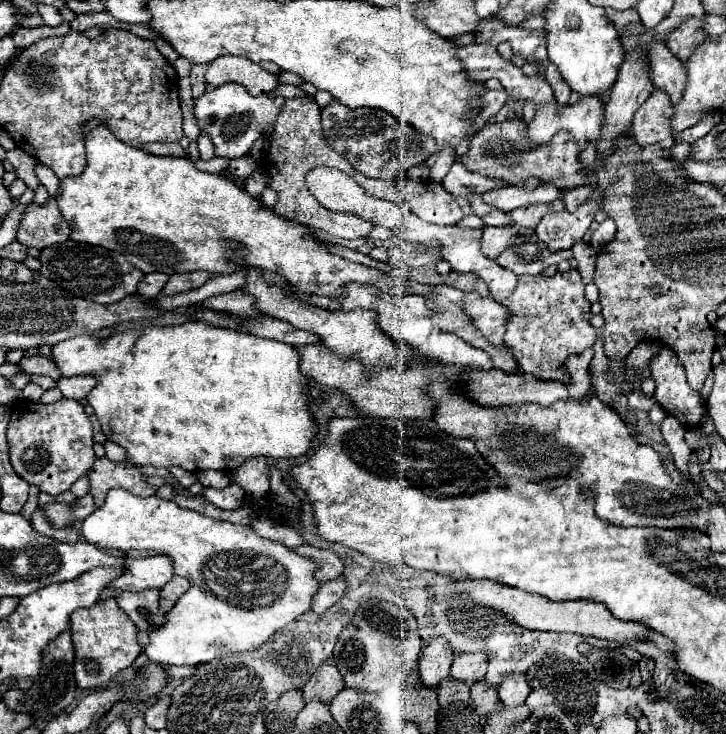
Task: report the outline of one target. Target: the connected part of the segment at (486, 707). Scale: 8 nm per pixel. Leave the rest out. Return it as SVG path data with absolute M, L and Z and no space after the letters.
M480 679L480 683L472 683L470 697L472 697L478 713L482 713L482 715L488 715L496 709L502 709L502 703L498 699L498 689L488 685L484 679Z

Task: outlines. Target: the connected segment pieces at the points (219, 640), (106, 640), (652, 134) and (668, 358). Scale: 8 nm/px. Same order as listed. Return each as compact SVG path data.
M110 489L106 493L104 505L82 521L82 537L86 543L104 549L158 551L172 559L176 575L186 577L192 585L198 585L202 589L210 587L208 605L174 605L166 613L166 621L148 633L148 645L144 647L144 651L150 661L162 665L198 665L230 653L252 651L268 641L268 637L276 629L300 619L306 611L310 611L312 595L318 589L318 581L314 579L316 565L312 559L294 553L282 543L258 537L246 525L206 517L198 511L184 509L174 501L166 501L156 495L144 499L124 489Z
M114 597L100 601L88 609L76 609L70 615L70 631L74 641L74 677L80 689L106 687L122 669L130 667L142 651L136 637L136 625L118 607Z
M654 91L644 107L640 107L632 121L632 137L642 147L658 145L664 151L668 151L674 145L672 129L672 101L664 91Z
M664 347L664 351L650 361L650 371L656 383L654 399L664 407L664 411L676 415L686 429L700 429L706 415L706 403L698 391L690 389L676 353Z

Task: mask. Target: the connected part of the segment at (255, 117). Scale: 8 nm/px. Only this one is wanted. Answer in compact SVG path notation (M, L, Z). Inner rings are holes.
M226 83L212 91L206 91L196 103L194 113L198 119L198 127L206 131L214 141L214 151L220 157L242 157L248 153L248 149L254 145L256 139L260 139L268 129L274 127L280 107L284 107L284 97L270 97L270 95L258 95L252 97L242 85L238 83Z

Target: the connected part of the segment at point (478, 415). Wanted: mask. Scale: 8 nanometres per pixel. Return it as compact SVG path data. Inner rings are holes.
M576 355L568 357L564 363L564 371L568 371L570 381L568 399L556 401L548 407L540 407L538 403L522 403L520 407L504 407L504 411L496 411L496 407L476 407L472 399L464 399L464 395L456 395L452 391L452 383L432 383L428 387L428 395L436 403L436 415L432 417L442 431L458 439L472 439L476 449L492 465L498 477L504 481L506 477L522 477L534 483L546 481L548 487L558 487L566 479L580 481L580 489L584 495L592 493L596 515L608 523L616 523L622 527L690 527L706 531L708 527L708 501L694 489L692 485L676 483L664 469L660 455L646 445L638 445L628 433L620 415L606 403L602 403L596 395L592 395L590 371L588 365L592 355Z

